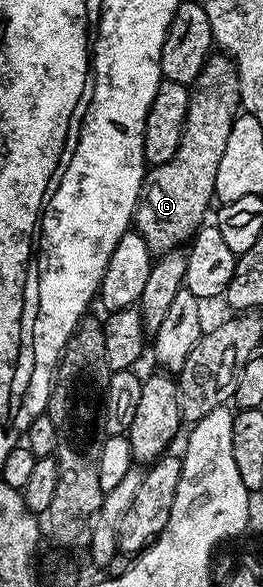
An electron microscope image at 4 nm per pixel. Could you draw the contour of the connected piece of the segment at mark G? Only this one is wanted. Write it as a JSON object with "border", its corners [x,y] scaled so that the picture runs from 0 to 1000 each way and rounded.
{"border":[[[856,94],[787,97],[760,128],[738,136],[734,145],[719,147],[719,153],[715,196],[700,203],[684,250],[669,264],[639,271],[639,278],[582,283],[559,293],[555,307],[540,310],[540,337],[525,342],[502,378],[506,388],[551,407],[563,421],[601,434],[703,419],[787,375],[783,354],[795,353],[798,342],[817,341],[821,284],[837,284],[837,264],[852,264],[852,244],[867,244],[882,210],[901,203],[920,175],[905,114]]]}

